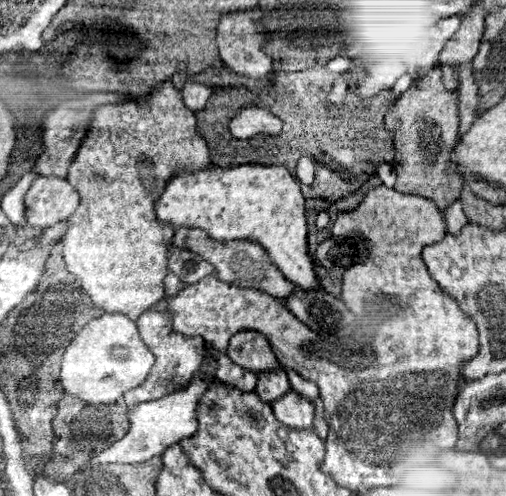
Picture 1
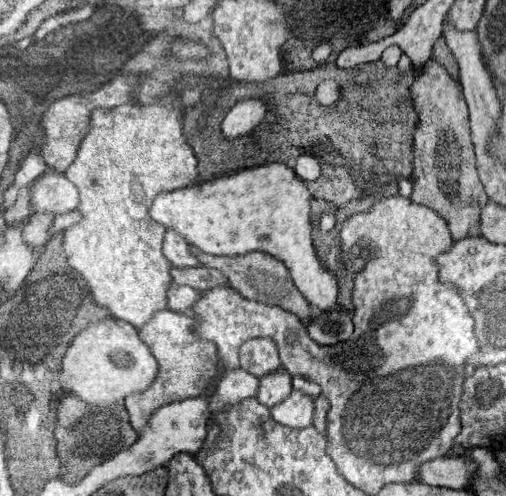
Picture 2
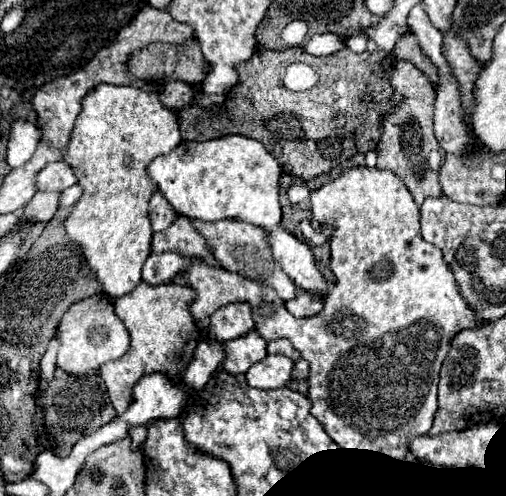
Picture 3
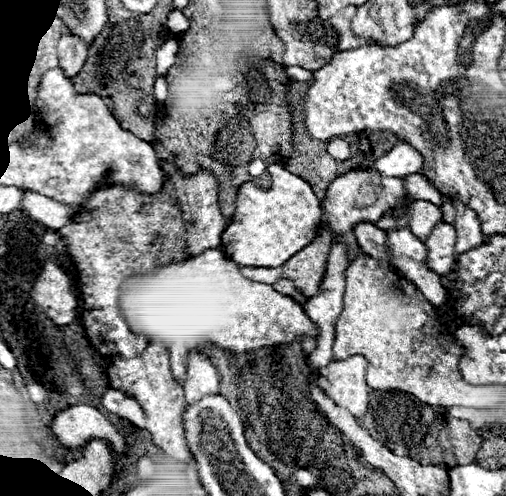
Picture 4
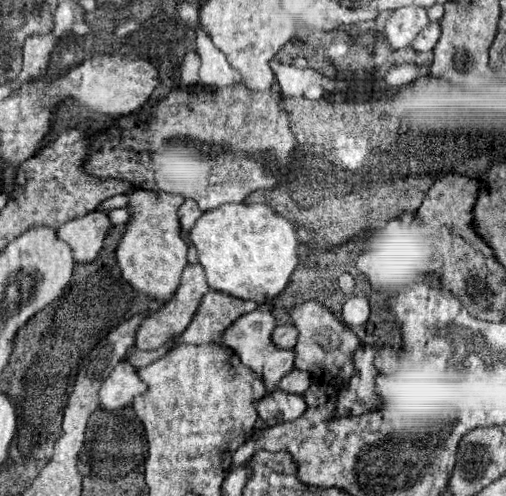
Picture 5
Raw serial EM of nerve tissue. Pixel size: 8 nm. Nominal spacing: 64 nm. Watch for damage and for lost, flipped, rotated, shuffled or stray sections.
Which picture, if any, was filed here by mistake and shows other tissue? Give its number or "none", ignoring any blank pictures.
none

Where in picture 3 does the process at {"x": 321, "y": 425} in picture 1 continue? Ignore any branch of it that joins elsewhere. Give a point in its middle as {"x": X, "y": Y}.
{"x": 301, "y": 368}

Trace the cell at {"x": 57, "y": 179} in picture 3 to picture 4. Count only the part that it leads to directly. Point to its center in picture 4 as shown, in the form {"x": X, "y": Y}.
{"x": 180, "y": 352}

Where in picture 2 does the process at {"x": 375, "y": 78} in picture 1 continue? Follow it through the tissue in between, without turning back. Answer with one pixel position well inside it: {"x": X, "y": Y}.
{"x": 392, "y": 56}

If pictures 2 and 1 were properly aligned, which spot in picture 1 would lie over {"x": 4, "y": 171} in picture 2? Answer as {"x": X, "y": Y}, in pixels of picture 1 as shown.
{"x": 6, "y": 175}

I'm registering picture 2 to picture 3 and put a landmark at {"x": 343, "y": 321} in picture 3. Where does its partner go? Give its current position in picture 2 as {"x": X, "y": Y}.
{"x": 366, "y": 353}

